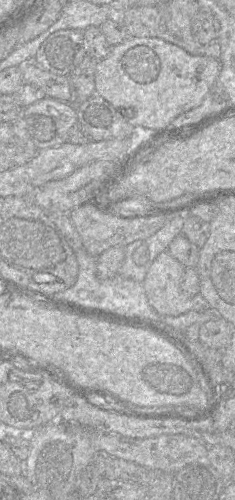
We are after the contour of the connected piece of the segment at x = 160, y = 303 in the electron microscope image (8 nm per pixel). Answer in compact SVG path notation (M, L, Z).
M167 250L152 262L142 284L149 304L158 314L178 316L191 310L210 308L199 294L191 296L180 288L184 269Z

